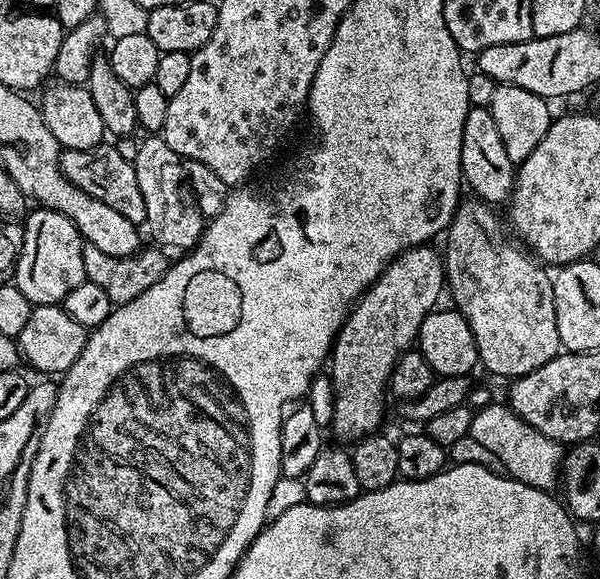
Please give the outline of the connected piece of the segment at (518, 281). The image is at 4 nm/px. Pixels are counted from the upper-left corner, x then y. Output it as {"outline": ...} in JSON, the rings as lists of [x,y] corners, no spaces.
{"outline":[[[481,200],[471,201],[471,206],[466,204],[459,205],[454,221],[448,227],[448,235],[450,234],[450,243],[446,246],[446,254],[444,250],[444,282],[448,287],[448,294],[454,297],[453,305],[464,316],[464,320],[468,320],[468,328],[472,328],[472,336],[476,340],[476,348],[478,349],[479,363],[484,367],[487,366],[494,374],[503,374],[506,380],[515,378],[523,378],[525,374],[532,373],[536,368],[540,368],[544,364],[548,364],[548,360],[557,358],[563,349],[560,340],[560,332],[556,328],[556,304],[554,303],[554,283],[551,275],[546,275],[547,267],[543,265],[539,259],[535,258],[533,253],[527,252],[521,245],[513,246],[512,243],[506,242],[506,234],[502,231],[502,222],[493,214],[491,207]]]}

